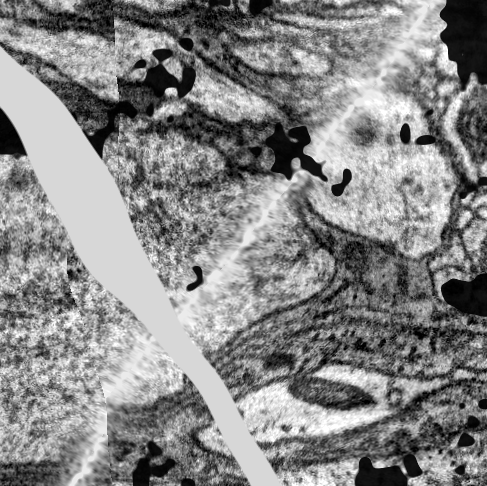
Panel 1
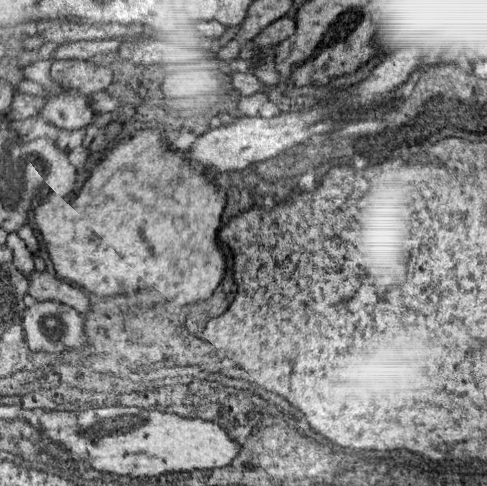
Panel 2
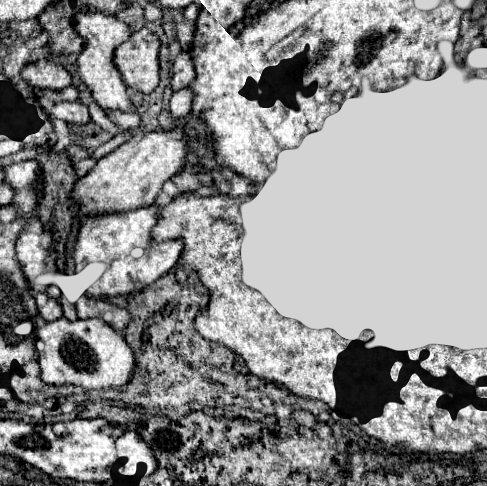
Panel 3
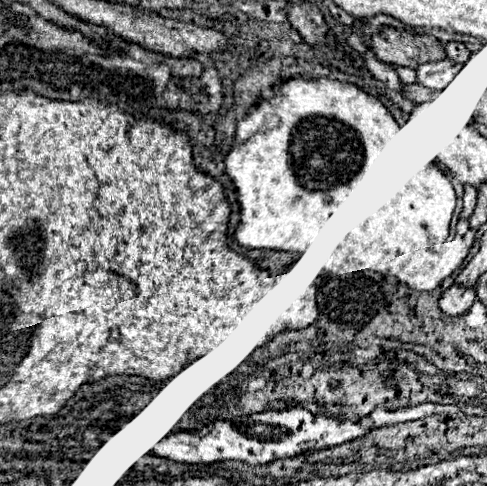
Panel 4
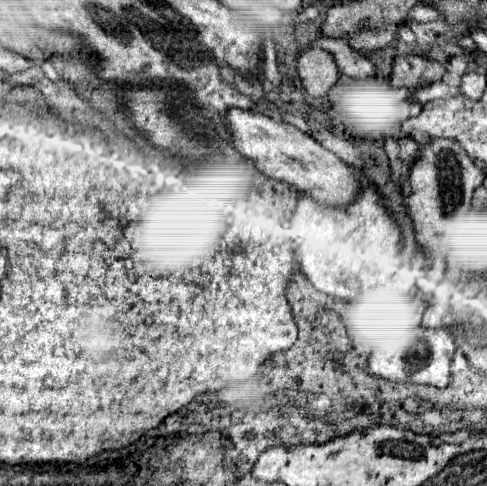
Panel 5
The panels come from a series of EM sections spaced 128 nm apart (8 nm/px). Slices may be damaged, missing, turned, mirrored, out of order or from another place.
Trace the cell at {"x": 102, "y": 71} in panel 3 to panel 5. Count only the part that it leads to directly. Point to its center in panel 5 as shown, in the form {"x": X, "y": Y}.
{"x": 353, "y": 64}

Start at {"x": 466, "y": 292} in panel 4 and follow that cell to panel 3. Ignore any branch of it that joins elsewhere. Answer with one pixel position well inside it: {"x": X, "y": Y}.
{"x": 87, "y": 353}

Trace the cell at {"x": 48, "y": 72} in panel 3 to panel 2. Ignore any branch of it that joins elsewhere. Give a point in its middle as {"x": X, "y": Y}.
{"x": 88, "y": 78}

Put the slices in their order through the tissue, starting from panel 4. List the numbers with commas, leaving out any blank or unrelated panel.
4, 1, 2, 5, 3

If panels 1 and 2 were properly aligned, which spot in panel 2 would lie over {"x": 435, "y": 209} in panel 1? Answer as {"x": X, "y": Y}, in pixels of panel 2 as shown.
{"x": 51, "y": 233}

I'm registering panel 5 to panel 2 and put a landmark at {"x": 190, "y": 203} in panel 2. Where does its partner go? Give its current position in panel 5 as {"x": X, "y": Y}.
{"x": 307, "y": 199}

